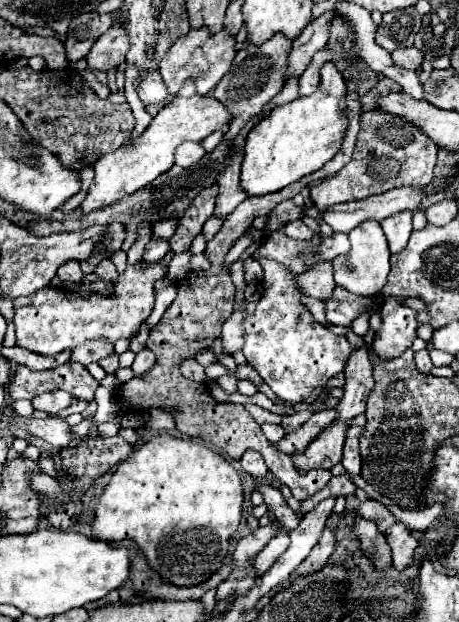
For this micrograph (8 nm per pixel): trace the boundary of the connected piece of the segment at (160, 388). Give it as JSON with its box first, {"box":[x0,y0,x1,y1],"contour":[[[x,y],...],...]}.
{"box":[116,79,360,499],"contour":[[[354,79],[348,81],[348,103],[346,103],[346,117],[348,117],[348,129],[344,135],[344,143],[340,147],[340,153],[336,153],[336,157],[326,163],[326,167],[316,171],[314,175],[306,175],[299,181],[296,181],[276,193],[270,195],[262,195],[262,197],[248,197],[244,199],[242,205],[238,205],[238,209],[226,219],[226,223],[222,225],[220,233],[208,241],[204,255],[210,259],[212,267],[208,271],[198,271],[198,273],[190,273],[180,285],[178,285],[178,295],[174,299],[174,303],[168,307],[168,311],[164,313],[164,317],[154,325],[154,329],[150,329],[150,337],[146,341],[146,347],[152,349],[156,353],[156,363],[154,367],[140,377],[130,379],[128,383],[124,383],[122,387],[116,389],[116,397],[126,403],[130,403],[132,407],[128,407],[128,413],[140,415],[144,411],[150,409],[162,409],[168,411],[174,421],[176,421],[176,429],[190,437],[190,439],[200,439],[206,443],[216,445],[222,453],[230,455],[232,459],[240,461],[240,457],[244,455],[246,449],[254,449],[258,453],[264,455],[268,469],[272,471],[272,475],[276,475],[276,479],[280,479],[284,485],[290,487],[292,495],[296,499],[306,499],[310,495],[314,495],[316,491],[320,491],[330,479],[330,471],[326,469],[312,469],[308,471],[304,477],[294,469],[290,455],[280,453],[262,433],[260,425],[254,421],[254,417],[236,403],[220,403],[216,401],[208,389],[204,389],[206,385],[194,383],[186,377],[182,377],[180,373],[180,361],[194,357],[198,351],[210,349],[214,339],[220,337],[222,333],[222,325],[224,321],[232,315],[232,305],[234,305],[234,285],[232,285],[232,277],[228,273],[228,269],[224,267],[224,257],[228,253],[228,249],[246,233],[246,229],[252,225],[254,217],[264,217],[268,215],[280,201],[292,199],[313,181],[324,179],[328,175],[334,175],[336,171],[340,171],[352,157],[354,151],[354,141],[360,129],[360,101],[356,95],[356,83]]]}

